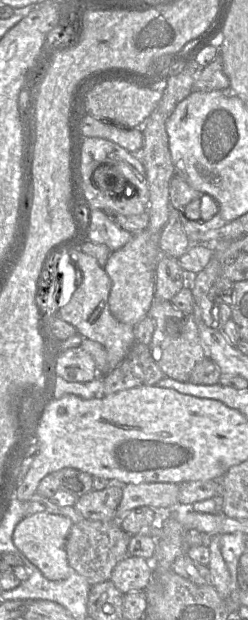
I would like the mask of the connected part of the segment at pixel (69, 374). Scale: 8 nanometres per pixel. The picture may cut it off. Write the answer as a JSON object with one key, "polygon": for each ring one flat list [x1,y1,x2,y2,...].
{"polygon":[[80,346,62,351,55,373,67,382,77,383,90,382,99,376,94,359]]}

